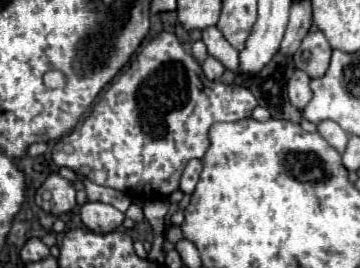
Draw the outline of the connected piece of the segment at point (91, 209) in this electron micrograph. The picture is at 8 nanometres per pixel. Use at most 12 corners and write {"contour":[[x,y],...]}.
{"contour":[[103,202],[81,206],[81,222],[93,232],[113,232],[125,214]]}

